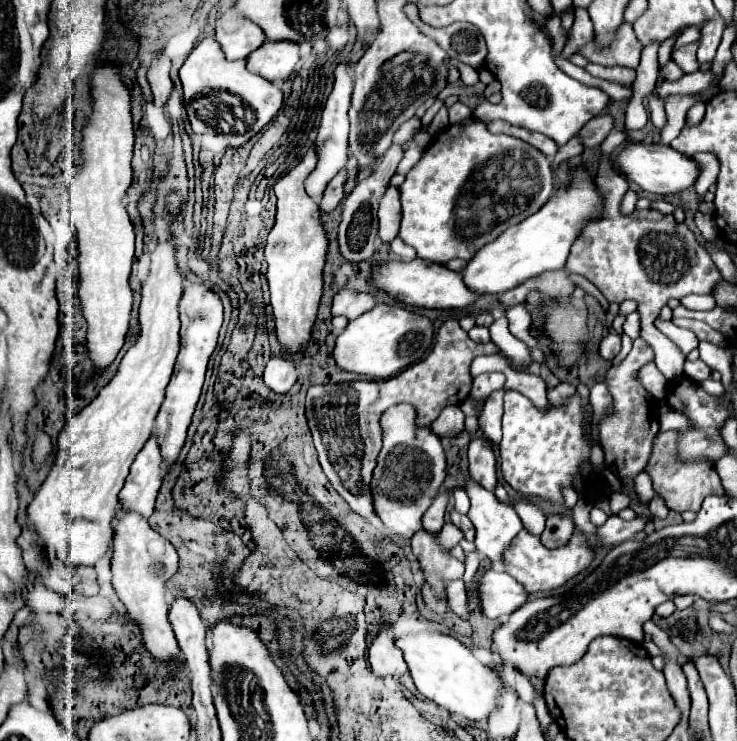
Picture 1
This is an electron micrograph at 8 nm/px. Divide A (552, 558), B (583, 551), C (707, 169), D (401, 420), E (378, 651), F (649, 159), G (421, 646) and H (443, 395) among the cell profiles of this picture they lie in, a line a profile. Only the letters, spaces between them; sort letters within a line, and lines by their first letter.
A B
C
D
E
F
G
H

